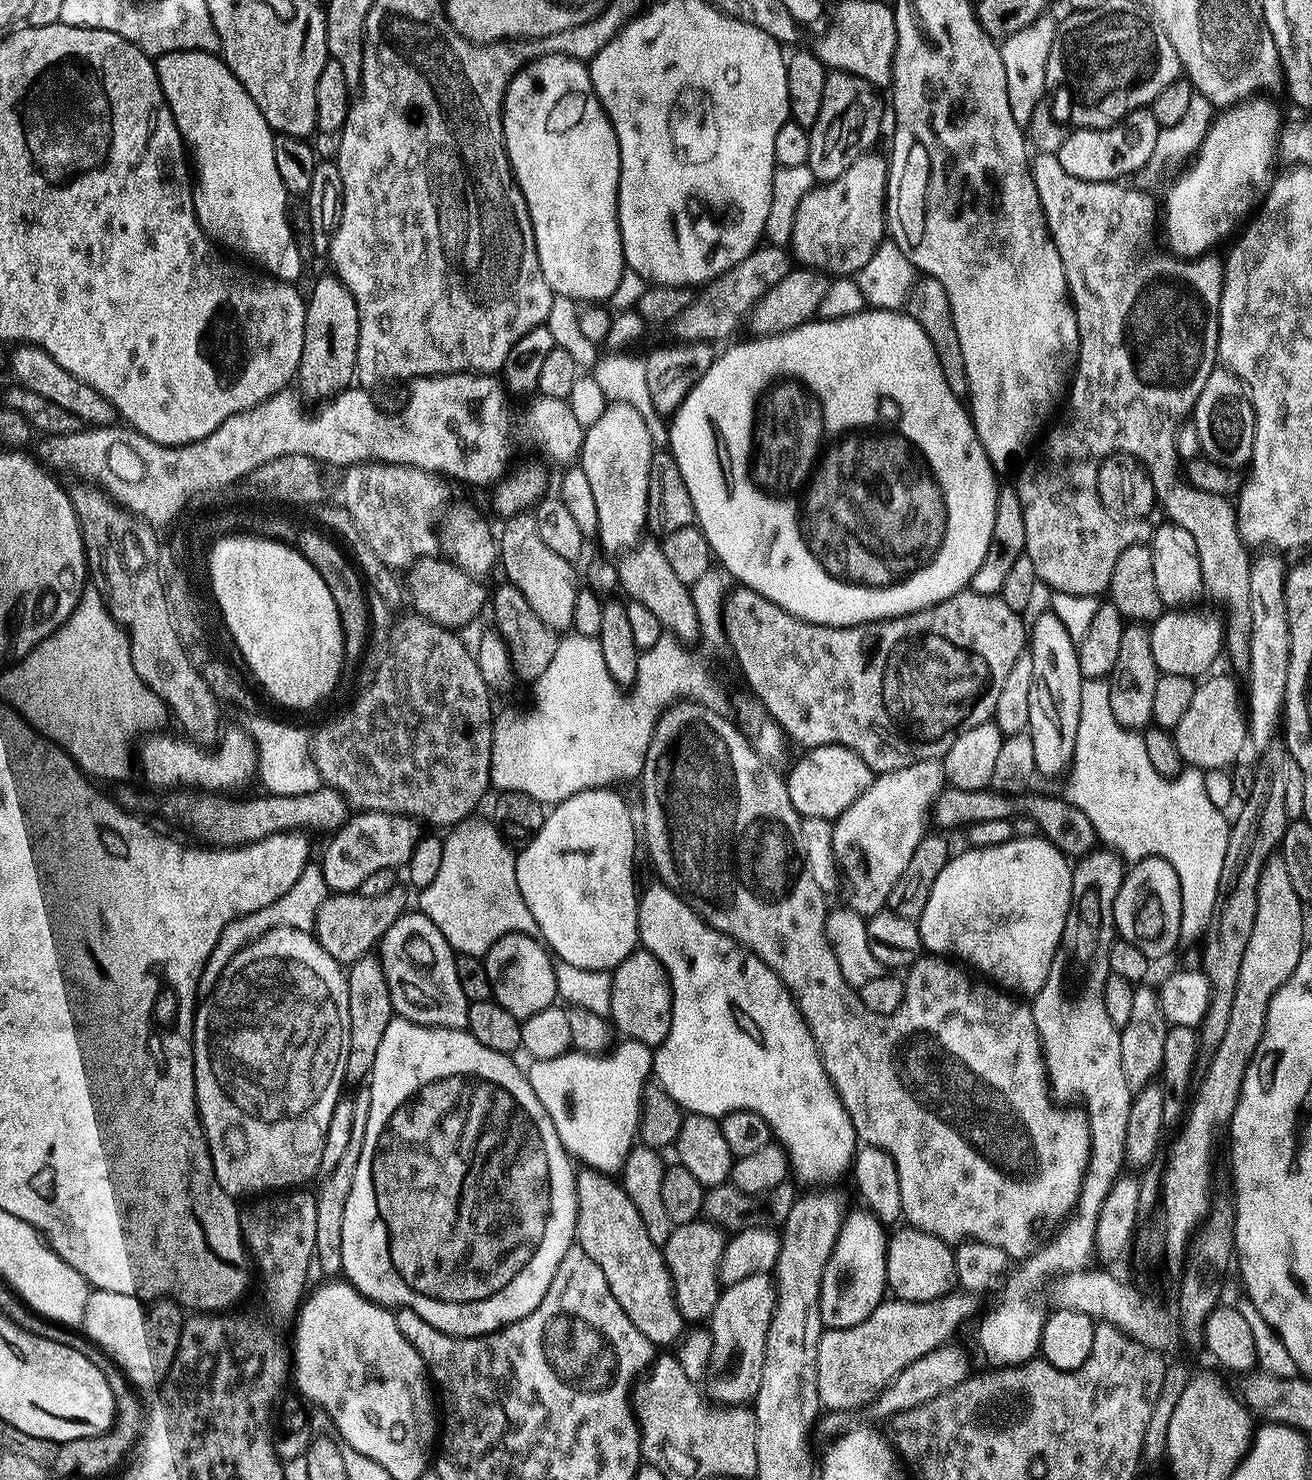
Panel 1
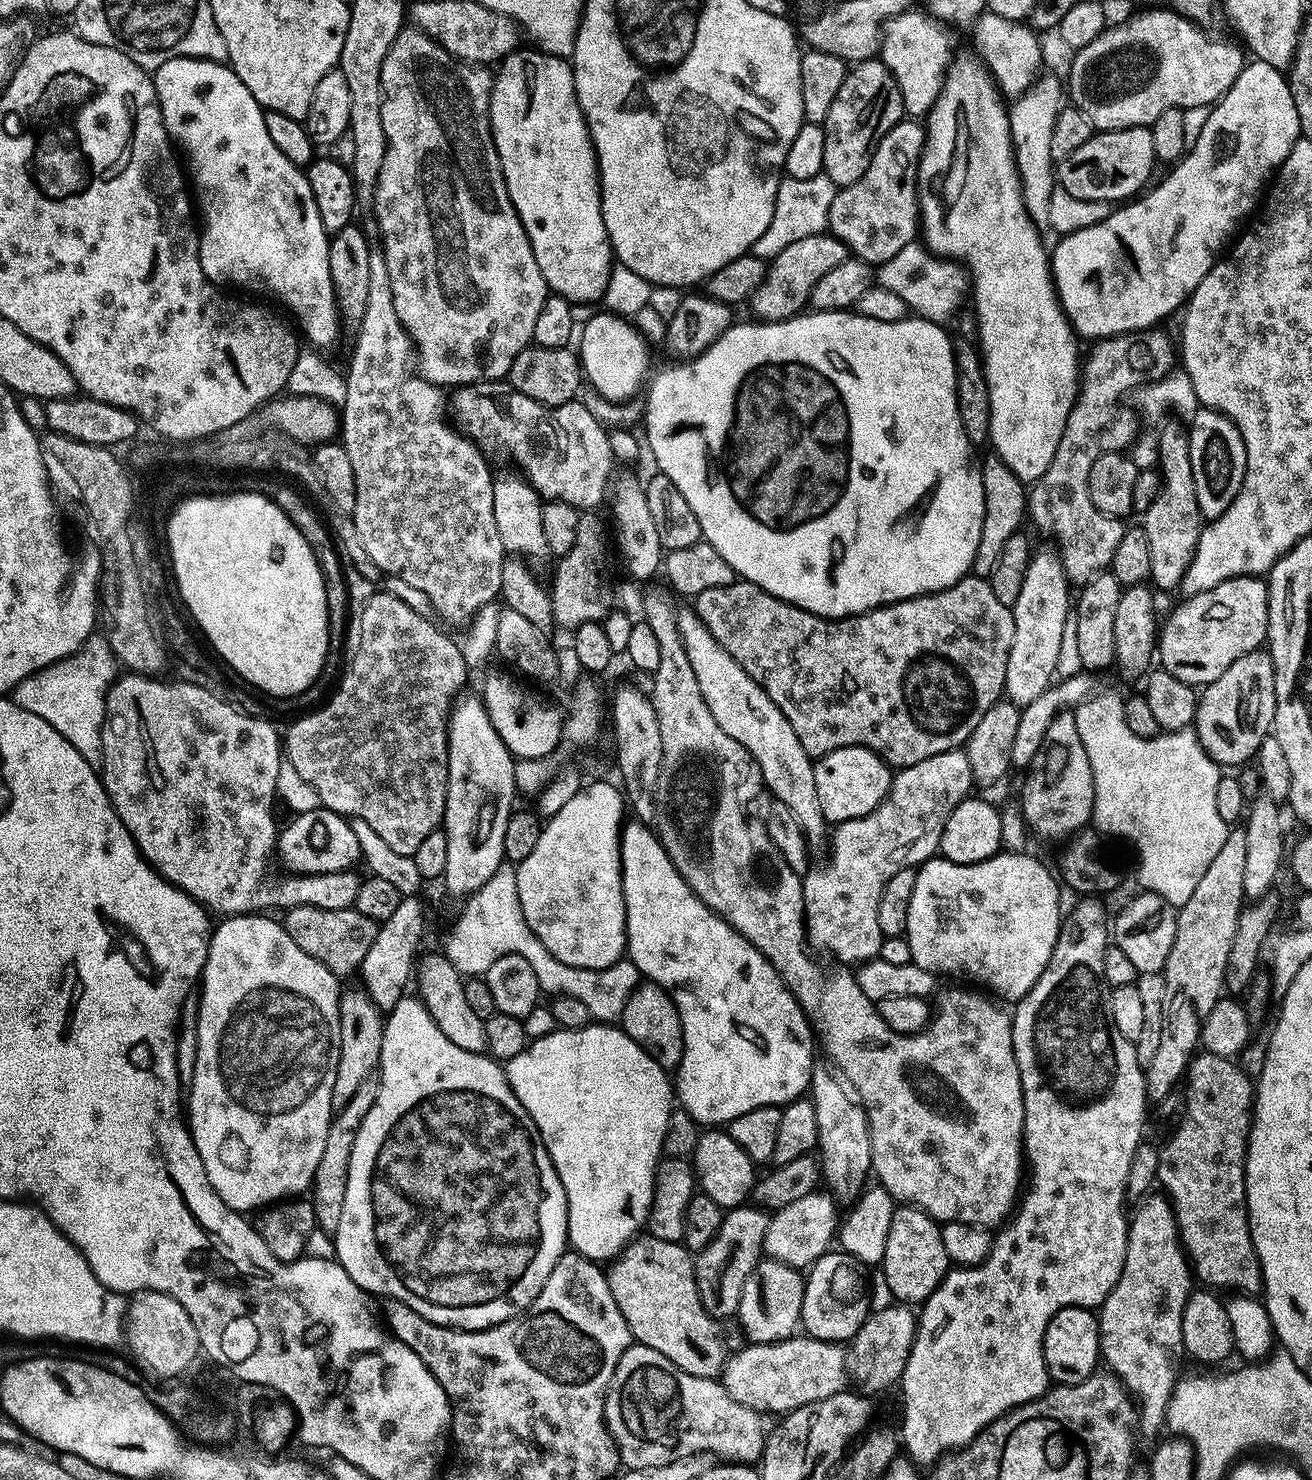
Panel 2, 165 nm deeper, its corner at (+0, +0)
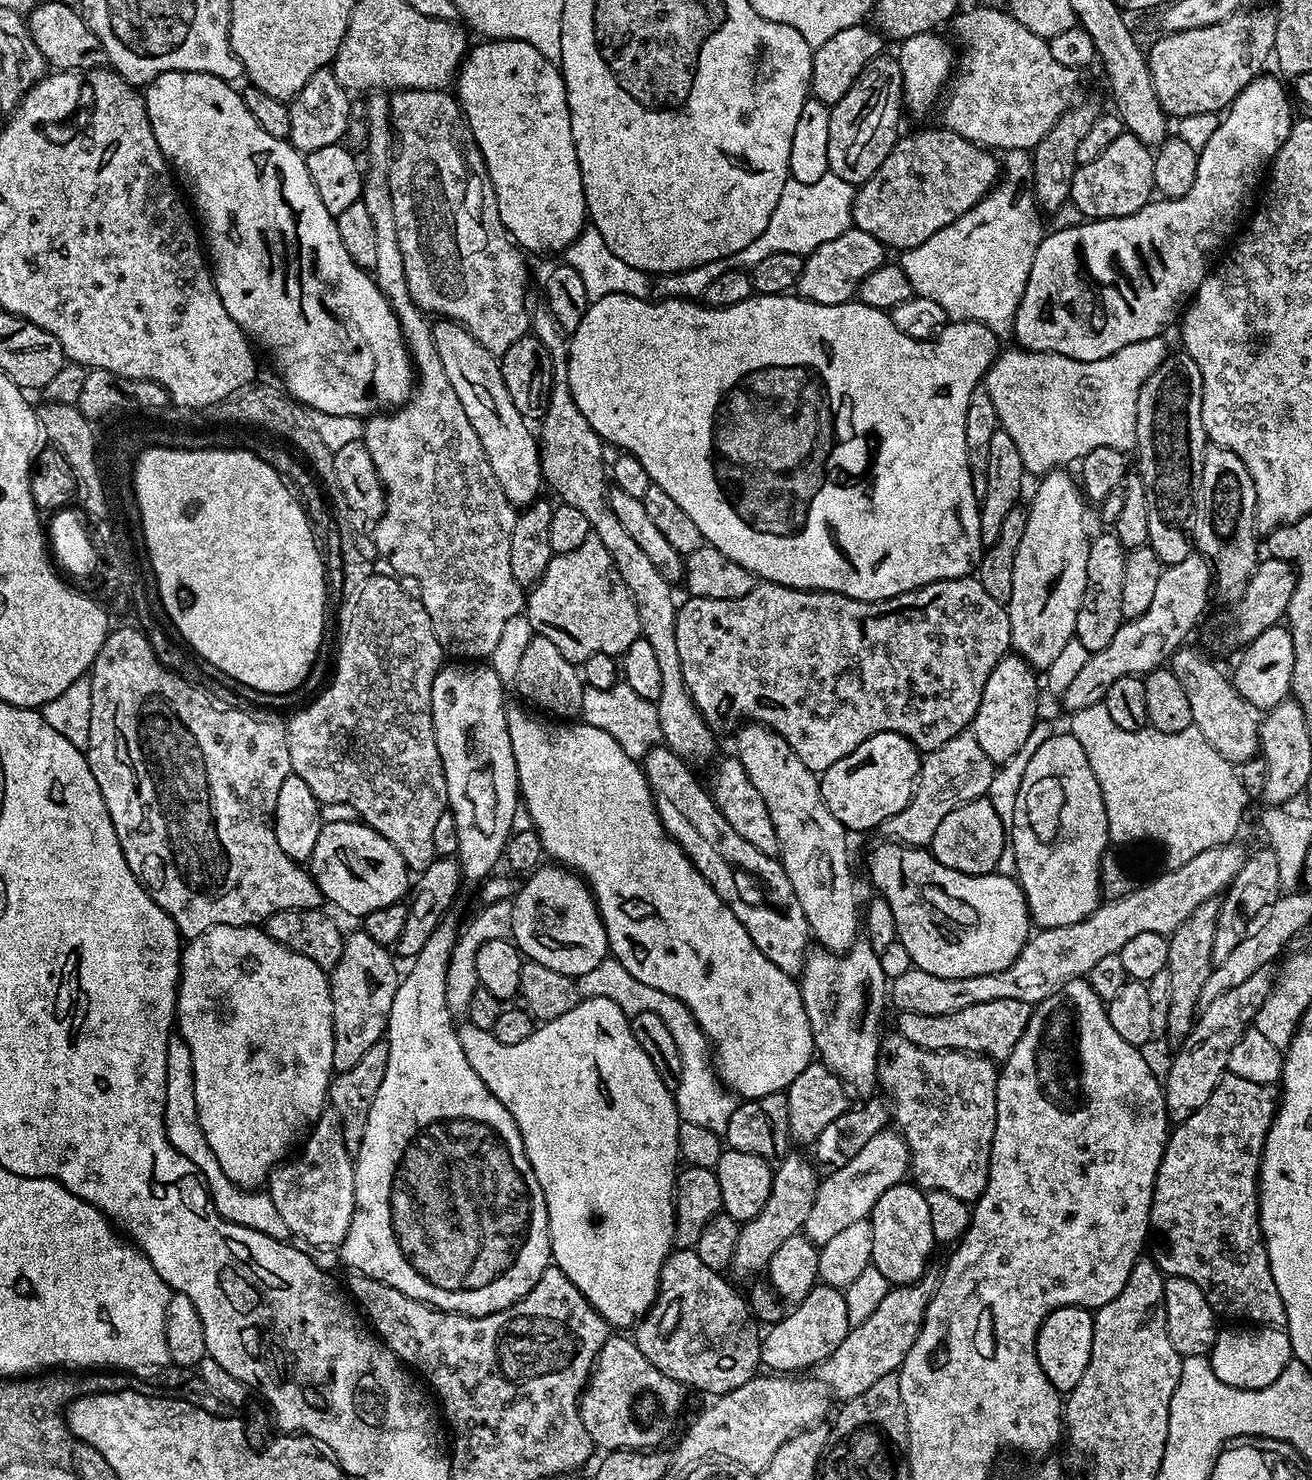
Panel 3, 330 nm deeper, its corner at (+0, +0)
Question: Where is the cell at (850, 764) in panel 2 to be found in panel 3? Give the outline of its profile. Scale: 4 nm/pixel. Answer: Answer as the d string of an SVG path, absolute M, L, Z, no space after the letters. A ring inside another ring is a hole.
M883 732L874 734L862 742L846 758L838 758L834 766L830 766L820 776L820 793L834 818L842 822L846 830L853 833L864 832L867 828L879 829L891 816L898 814L910 802L912 791L916 789L916 776L920 773L921 753L902 734L893 732Z

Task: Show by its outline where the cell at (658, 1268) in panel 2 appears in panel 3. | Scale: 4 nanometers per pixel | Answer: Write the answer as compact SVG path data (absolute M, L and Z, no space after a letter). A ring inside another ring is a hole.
M681 1248L669 1252L660 1271L660 1284L656 1287L656 1300L634 1328L634 1339L638 1350L662 1374L674 1378L685 1389L697 1388L700 1392L712 1392L713 1397L724 1396L738 1386L746 1386L761 1371L760 1342L761 1329L756 1316L749 1307L749 1301L736 1293L737 1285L721 1273L710 1270L702 1263L702 1258L690 1248Z

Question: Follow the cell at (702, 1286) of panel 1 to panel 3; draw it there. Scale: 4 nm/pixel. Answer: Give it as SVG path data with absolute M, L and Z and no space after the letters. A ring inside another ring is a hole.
M789 1154L779 1161L778 1167L772 1174L770 1198L766 1202L766 1206L762 1206L762 1210L755 1218L741 1223L730 1269L731 1275L737 1281L748 1279L751 1281L756 1278L751 1278L751 1276L756 1276L759 1272L761 1275L767 1269L770 1258L774 1258L778 1246L782 1246L782 1242L786 1242L786 1238L797 1235L803 1229L806 1218L810 1218L810 1210L814 1207L818 1187L818 1175L816 1176L815 1170L817 1171L817 1169L814 1167L813 1161L808 1160L803 1160L802 1157L795 1156L795 1154Z

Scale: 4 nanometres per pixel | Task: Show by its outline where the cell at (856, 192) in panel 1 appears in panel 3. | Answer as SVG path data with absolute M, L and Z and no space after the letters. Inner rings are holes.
M943 126L901 135L886 154L886 162L855 189L852 197L852 223L866 234L874 234L885 249L917 248L942 226L950 226L966 210L978 206L986 193L996 187L1002 164L991 151L968 141Z

